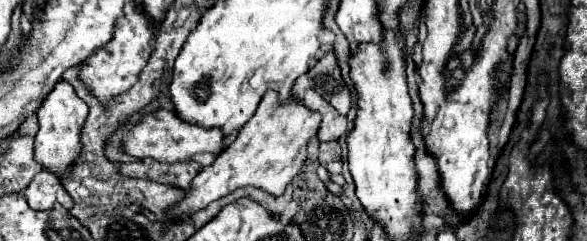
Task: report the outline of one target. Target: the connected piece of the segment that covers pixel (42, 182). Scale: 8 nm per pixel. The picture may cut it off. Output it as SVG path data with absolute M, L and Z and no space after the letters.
M41 170L39 174L35 174L25 190L25 198L33 210L51 210L57 202L65 210L73 206L73 198L67 194L61 180L49 170Z

